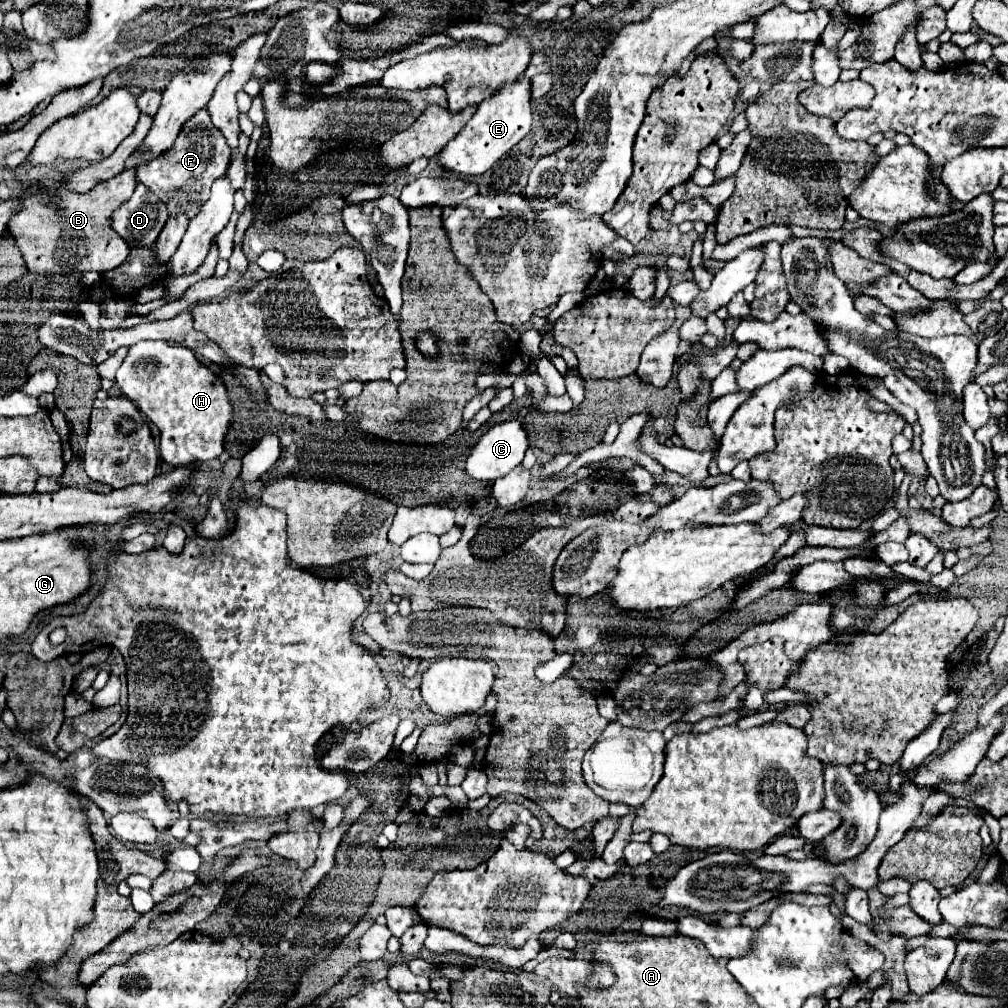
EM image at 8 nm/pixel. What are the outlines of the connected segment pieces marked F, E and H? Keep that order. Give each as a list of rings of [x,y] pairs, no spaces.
[[[206,109],[198,111],[182,129],[182,135],[178,135],[176,145],[166,151],[166,155],[160,155],[158,159],[138,167],[136,177],[140,183],[144,183],[162,203],[166,203],[166,209],[170,215],[184,213],[188,219],[196,217],[200,207],[210,199],[210,187],[216,179],[220,179],[228,165],[230,165],[230,147],[222,133],[210,123],[210,115]]]
[[[520,79],[510,83],[510,87],[504,87],[494,99],[486,99],[486,103],[478,105],[466,127],[438,153],[438,165],[456,175],[482,175],[530,131],[530,125],[530,81]]]
[[[162,341],[134,345],[134,349],[128,349],[114,381],[124,397],[134,401],[160,429],[160,457],[164,463],[180,467],[222,455],[224,437],[234,421],[234,409],[224,381],[200,363],[190,349],[168,347]]]

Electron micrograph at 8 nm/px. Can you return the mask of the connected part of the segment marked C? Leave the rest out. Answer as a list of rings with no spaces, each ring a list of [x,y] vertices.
[[[516,421],[494,425],[466,459],[466,473],[476,481],[496,481],[522,463],[528,447],[528,435]]]

